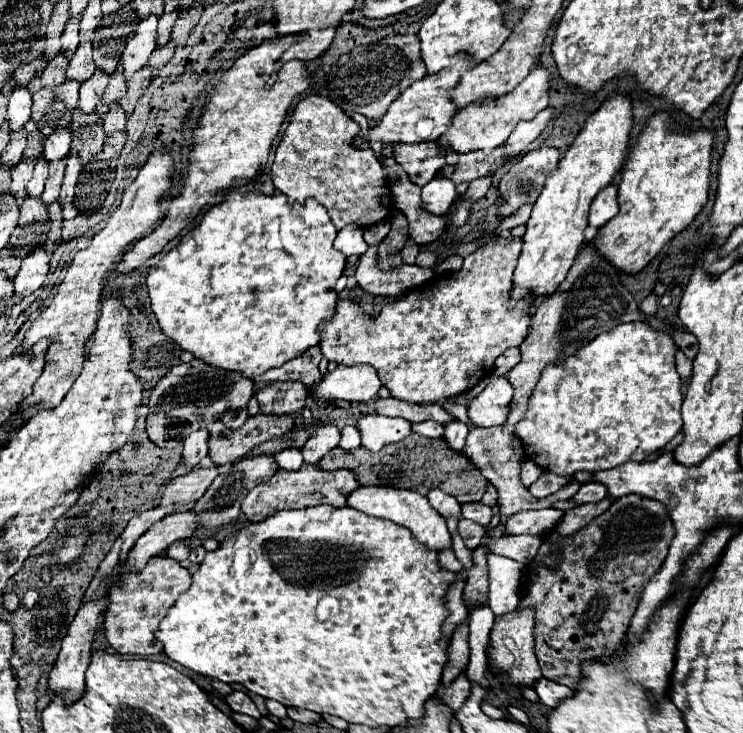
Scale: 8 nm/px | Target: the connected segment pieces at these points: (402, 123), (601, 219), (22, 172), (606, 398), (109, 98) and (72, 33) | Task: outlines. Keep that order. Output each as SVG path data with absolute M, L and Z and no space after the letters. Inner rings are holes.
M419 80L411 88L407 88L407 92L399 94L399 98L389 106L389 110L385 112L385 116L381 118L379 124L369 128L365 134L359 134L351 144L359 146L365 140L383 142L383 144L397 144L397 142L415 144L415 142L437 140L447 130L447 126L451 124L451 118L457 112L455 104L449 100L449 96L451 98L451 90L447 96L447 92L441 92L439 88L429 88L427 80ZM425 122L429 124L429 128Z
M607 186L607 188L603 188L603 190L595 196L595 200L591 202L589 226L601 228L601 226L603 226L607 220L611 220L617 212L619 212L617 188L615 188L615 186Z
M21 160L11 172L11 190L9 190L9 194L13 194L17 200L23 200L27 196L25 186L27 186L31 174L33 174L33 166L35 166L35 160Z
M629 322L629 324L619 324L617 328L599 334L595 340L591 340L591 344L583 346L575 356L565 358L565 360L557 360L555 364L549 364L543 370L543 376L533 392L533 396L529 398L529 410L527 416L515 426L515 434L519 436L523 450L527 454L529 460L533 460L535 464L539 464L541 468L555 472L559 476L573 476L577 470L587 470L587 472L597 472L597 470L607 470L607 468L615 468L623 462L629 460L645 460L649 454L661 450L667 442L671 442L675 438L675 434L681 430L681 402L683 402L683 394L681 394L681 378L675 370L675 352L677 346L671 338L671 334L661 332L651 328L649 324L643 322Z
M115 72L115 74L111 74L111 80L109 80L109 84L107 84L107 88L105 88L105 94L103 94L103 100L109 104L109 102L113 102L113 100L119 100L123 94L125 94L125 78L123 78L123 74L119 74L119 72Z
M69 20L67 22L65 32L61 36L61 42L63 42L63 54L67 58L71 58L75 48L79 46L79 20Z

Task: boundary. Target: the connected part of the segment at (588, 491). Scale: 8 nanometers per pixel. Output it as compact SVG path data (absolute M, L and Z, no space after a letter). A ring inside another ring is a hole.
M589 482L589 484L581 484L581 488L577 490L577 494L571 498L575 504L589 504L589 502L599 502L607 496L607 488L599 482Z

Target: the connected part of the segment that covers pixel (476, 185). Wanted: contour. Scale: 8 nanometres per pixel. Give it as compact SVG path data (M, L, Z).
M483 176L483 178L479 178L479 180L469 182L469 188L467 188L467 192L463 194L463 200L471 200L471 202L481 200L481 198L487 194L489 186L491 186L491 176L489 176L489 178Z

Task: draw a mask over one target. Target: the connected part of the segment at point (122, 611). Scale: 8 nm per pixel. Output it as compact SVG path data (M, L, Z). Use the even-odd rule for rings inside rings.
M153 556L145 568L139 572L131 572L119 588L111 588L109 604L105 608L105 636L109 644L119 654L159 654L163 652L163 644L155 638L155 628L165 618L167 610L175 604L181 592L191 586L191 574L169 556Z

